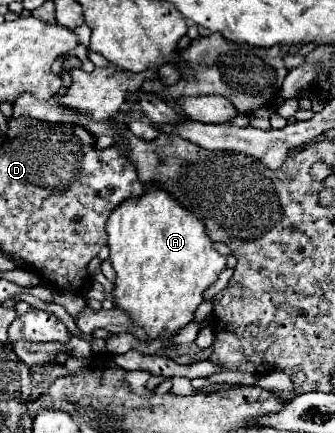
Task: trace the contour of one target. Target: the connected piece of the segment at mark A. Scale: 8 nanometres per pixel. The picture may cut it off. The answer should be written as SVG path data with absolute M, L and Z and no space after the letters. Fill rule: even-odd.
M154 182L146 184L140 198L126 200L110 212L106 232L112 268L118 276L112 292L116 306L128 312L150 338L168 336L186 326L202 302L202 292L226 268L226 256L214 248L202 220Z

